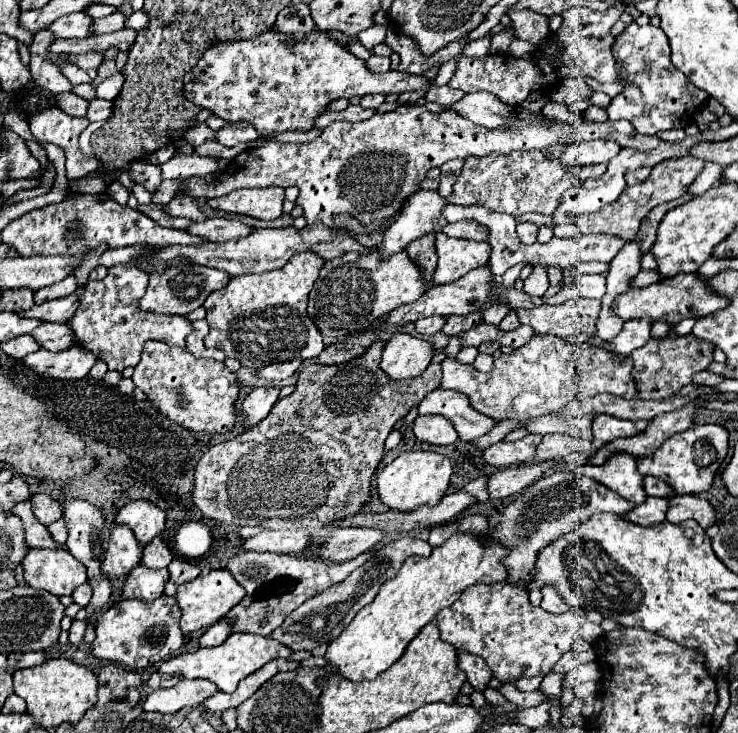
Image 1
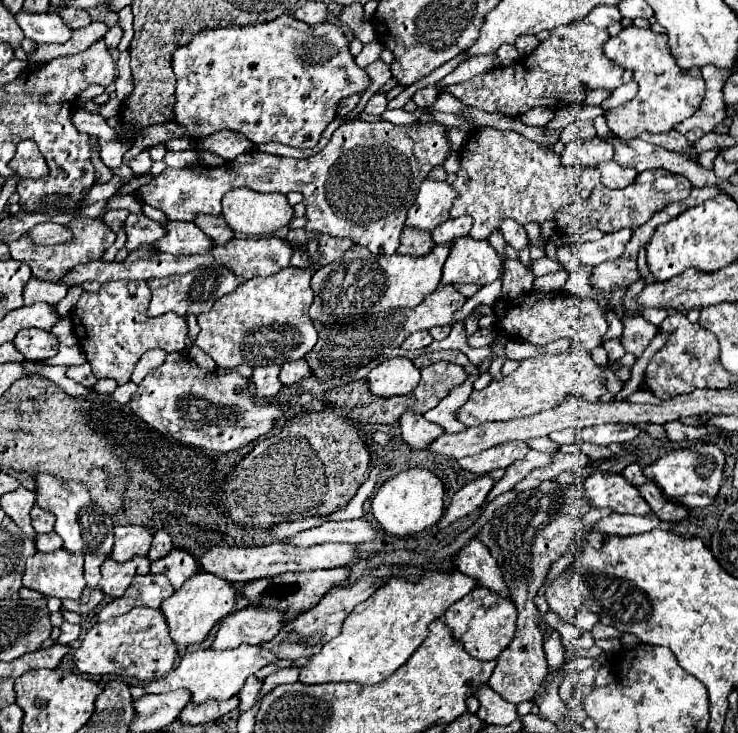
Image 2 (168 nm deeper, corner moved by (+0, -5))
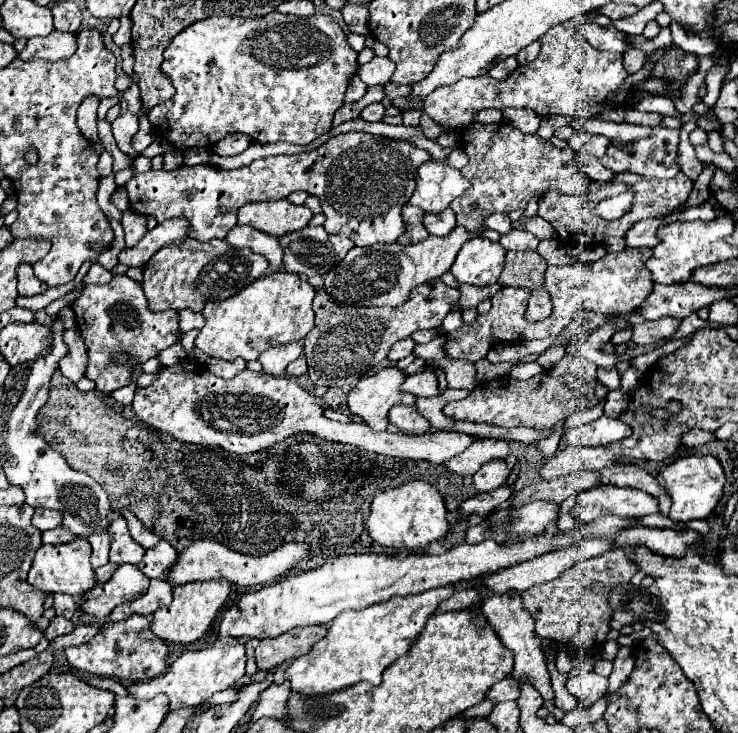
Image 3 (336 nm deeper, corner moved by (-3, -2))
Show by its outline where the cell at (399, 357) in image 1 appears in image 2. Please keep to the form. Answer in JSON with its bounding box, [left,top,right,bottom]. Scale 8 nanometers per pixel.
[367,358,419,398]

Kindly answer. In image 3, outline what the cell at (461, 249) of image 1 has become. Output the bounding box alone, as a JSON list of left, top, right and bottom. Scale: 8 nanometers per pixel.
[450,235,506,287]

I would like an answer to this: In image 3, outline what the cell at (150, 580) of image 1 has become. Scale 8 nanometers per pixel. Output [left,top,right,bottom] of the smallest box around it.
[110,579,172,621]

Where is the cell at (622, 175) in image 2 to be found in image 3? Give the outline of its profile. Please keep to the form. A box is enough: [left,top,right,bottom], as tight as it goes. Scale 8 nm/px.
[576,153,616,183]

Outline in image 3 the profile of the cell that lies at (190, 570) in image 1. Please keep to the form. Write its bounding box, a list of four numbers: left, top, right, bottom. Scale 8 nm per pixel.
[138,541,178,579]

